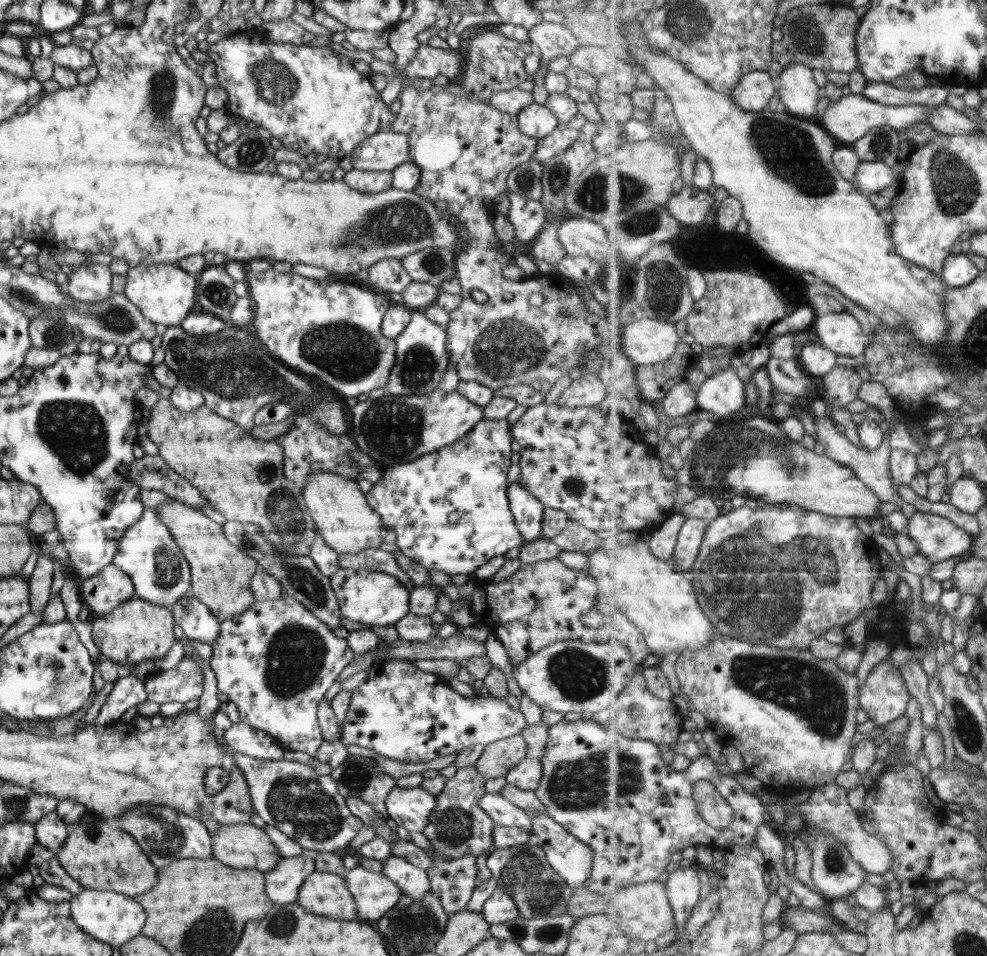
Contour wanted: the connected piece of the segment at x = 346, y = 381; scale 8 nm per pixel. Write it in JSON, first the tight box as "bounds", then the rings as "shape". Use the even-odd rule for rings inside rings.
{"bounds":[246,266,396,399],"shape":[[[247,266],[246,278],[249,297],[256,309],[251,320],[256,330],[256,341],[272,357],[300,373],[318,376],[324,386],[332,389],[342,399],[369,394],[378,388],[386,389],[388,375],[396,362],[395,341],[386,338],[381,331],[382,318],[392,305],[388,295],[369,291],[362,285],[305,277],[293,270],[284,273],[270,268],[257,272]]]}

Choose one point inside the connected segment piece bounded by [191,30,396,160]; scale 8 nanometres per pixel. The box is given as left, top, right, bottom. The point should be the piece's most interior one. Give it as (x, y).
(312, 99)

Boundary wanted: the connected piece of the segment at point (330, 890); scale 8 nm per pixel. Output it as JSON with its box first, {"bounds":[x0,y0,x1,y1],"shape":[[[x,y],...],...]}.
{"bounds":[297,871,360,921],"shape":[[[314,871],[298,890],[297,904],[307,912],[344,921],[360,920],[354,897],[341,875]]]}

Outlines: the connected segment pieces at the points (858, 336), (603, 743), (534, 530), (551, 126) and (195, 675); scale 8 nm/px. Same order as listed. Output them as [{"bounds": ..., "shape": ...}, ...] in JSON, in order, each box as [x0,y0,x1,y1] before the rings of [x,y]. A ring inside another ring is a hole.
[{"bounds":[815,310,872,356],"shape":[[[850,310],[819,316],[815,328],[819,343],[834,349],[839,355],[862,356],[872,344],[862,322]]]},{"bounds":[535,716,772,904],"shape":[[[585,716],[574,721],[562,719],[551,726],[546,752],[540,762],[542,778],[535,793],[544,803],[545,812],[580,842],[592,846],[592,872],[584,885],[595,904],[614,890],[620,894],[621,889],[632,884],[660,880],[664,872],[674,868],[672,856],[676,852],[696,844],[725,849],[738,843],[752,844],[758,840],[758,828],[771,822],[772,814],[768,812],[764,799],[748,792],[738,778],[716,764],[708,753],[695,759],[688,770],[678,770],[673,764],[666,764],[658,743],[627,737],[620,730],[612,732],[603,725],[601,717]],[[698,780],[712,780],[735,806],[738,817],[732,827],[721,829],[706,820],[696,800]]]},{"bounds":[507,480,545,542],"shape":[[[519,480],[508,486],[507,496],[509,509],[524,541],[534,542],[543,538],[541,532],[545,507],[519,484]]]},{"bounds":[517,102,560,140],"shape":[[[532,102],[530,106],[526,106],[518,112],[517,123],[522,134],[538,140],[550,134],[560,124],[556,115],[546,108],[546,105],[536,102]]]},{"bounds":[144,658,204,705],"shape":[[[194,658],[182,660],[172,669],[153,672],[144,680],[147,700],[159,705],[198,700],[202,697],[204,674]]]}]

